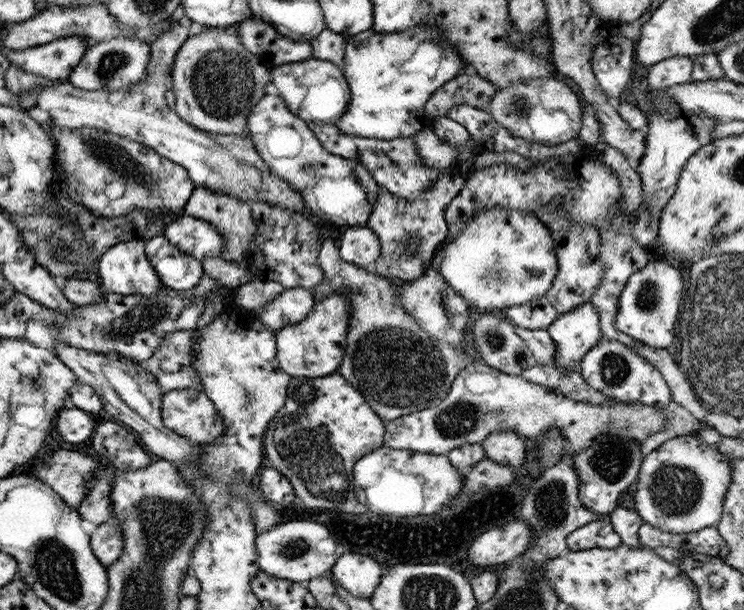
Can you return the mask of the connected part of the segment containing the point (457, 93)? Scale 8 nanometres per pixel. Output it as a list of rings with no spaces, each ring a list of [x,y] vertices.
[[[472,73],[455,75],[428,96],[424,102],[424,116],[429,120],[445,117],[448,110],[458,104],[487,110],[494,93],[494,86],[480,76]]]

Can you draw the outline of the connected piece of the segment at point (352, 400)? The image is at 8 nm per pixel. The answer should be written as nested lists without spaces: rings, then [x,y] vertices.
[[[337,372],[310,379],[291,377],[283,406],[263,431],[262,449],[266,465],[278,470],[291,483],[298,505],[347,514],[365,514],[368,510],[357,503],[353,494],[352,466],[364,454],[383,445],[383,433],[384,421],[369,408],[363,395]]]

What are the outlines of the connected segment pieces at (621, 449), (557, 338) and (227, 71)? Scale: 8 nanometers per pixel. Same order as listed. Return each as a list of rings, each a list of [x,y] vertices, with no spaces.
[[[608,434],[600,440],[594,440],[585,450],[578,452],[570,460],[578,476],[577,495],[581,505],[594,514],[605,516],[617,508],[621,492],[636,481],[642,458],[640,442],[628,438],[625,442],[623,438]]]
[[[591,302],[563,311],[546,331],[554,344],[553,362],[561,372],[578,372],[581,358],[600,339],[599,315]]]
[[[205,27],[189,35],[177,49],[168,72],[168,90],[174,94],[173,112],[188,125],[215,134],[247,135],[247,116],[250,108],[269,90],[270,66],[263,64],[255,54],[245,50],[239,37],[230,30]]]

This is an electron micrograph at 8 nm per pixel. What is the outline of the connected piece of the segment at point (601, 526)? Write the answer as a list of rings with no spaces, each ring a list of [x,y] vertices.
[[[592,520],[572,530],[566,535],[566,548],[569,551],[590,549],[595,547],[615,548],[620,545],[619,535],[607,520]]]

